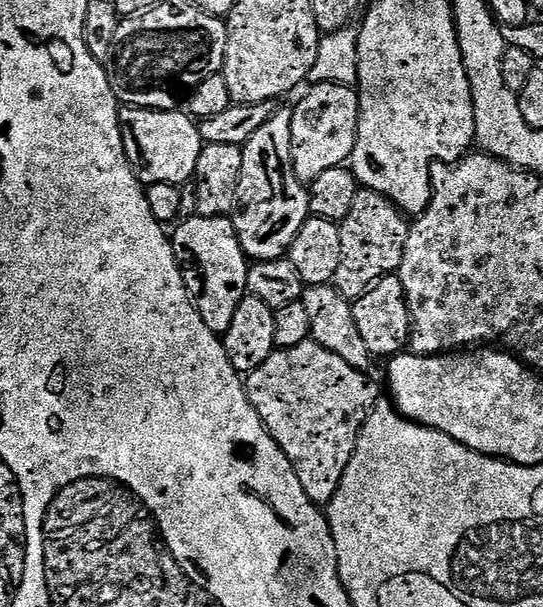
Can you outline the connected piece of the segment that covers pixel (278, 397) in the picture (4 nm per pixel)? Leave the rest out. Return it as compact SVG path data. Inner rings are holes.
M311 339L287 349L275 348L274 353L268 355L260 367L256 367L256 371L245 374L246 398L256 415L260 415L280 451L284 451L292 463L300 479L300 487L304 487L304 495L308 495L313 505L325 507L329 505L332 495L336 495L340 479L356 451L360 431L379 400L380 394L366 377L365 372L350 367L339 355L325 350Z

